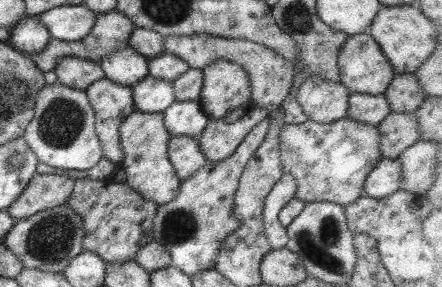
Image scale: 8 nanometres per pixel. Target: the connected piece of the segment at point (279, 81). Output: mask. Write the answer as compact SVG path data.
M208 34L168 35L163 38L163 53L178 57L189 68L203 69L214 60L227 60L239 64L244 69L249 82L251 94L249 100L258 108L267 110L268 115L279 108L289 93L293 81L294 72L291 62L284 60L271 48L248 40L226 39Z

